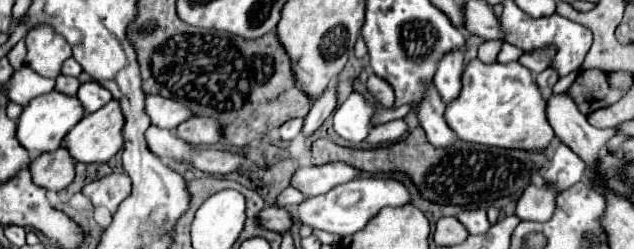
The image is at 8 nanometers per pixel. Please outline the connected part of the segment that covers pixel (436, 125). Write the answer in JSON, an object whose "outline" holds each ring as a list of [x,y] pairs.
{"outline":[[[432,87],[428,91],[428,97],[424,97],[424,101],[420,105],[416,105],[416,113],[420,117],[420,125],[424,127],[428,141],[434,147],[450,147],[454,145],[454,141],[458,141],[458,135],[450,129],[450,125],[446,123],[446,105],[444,101],[440,101],[440,95],[436,93],[436,89]]]}

